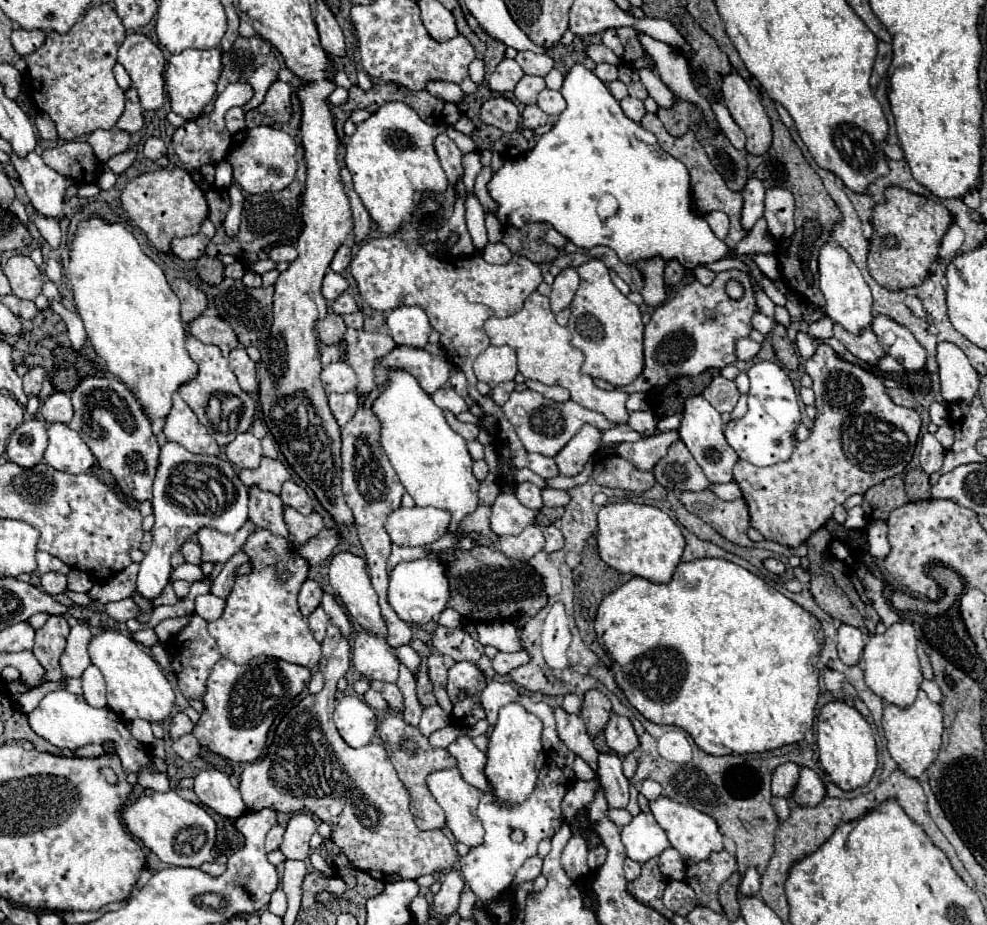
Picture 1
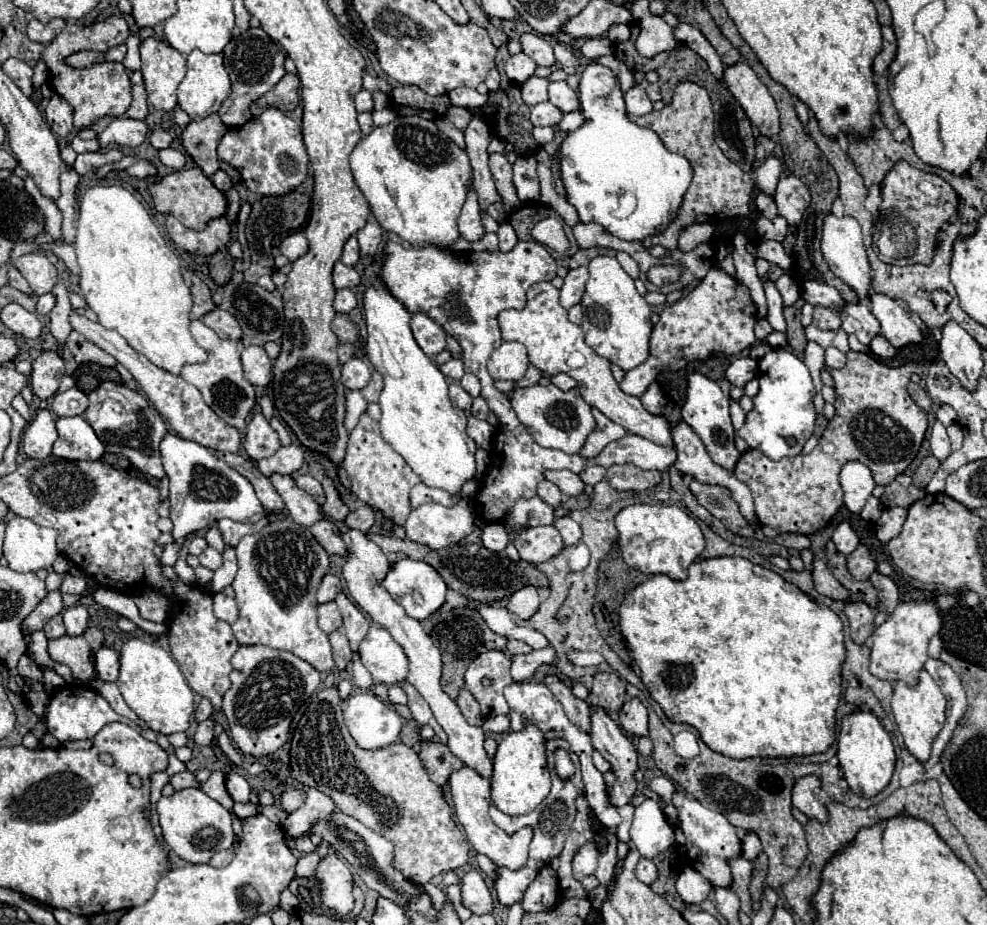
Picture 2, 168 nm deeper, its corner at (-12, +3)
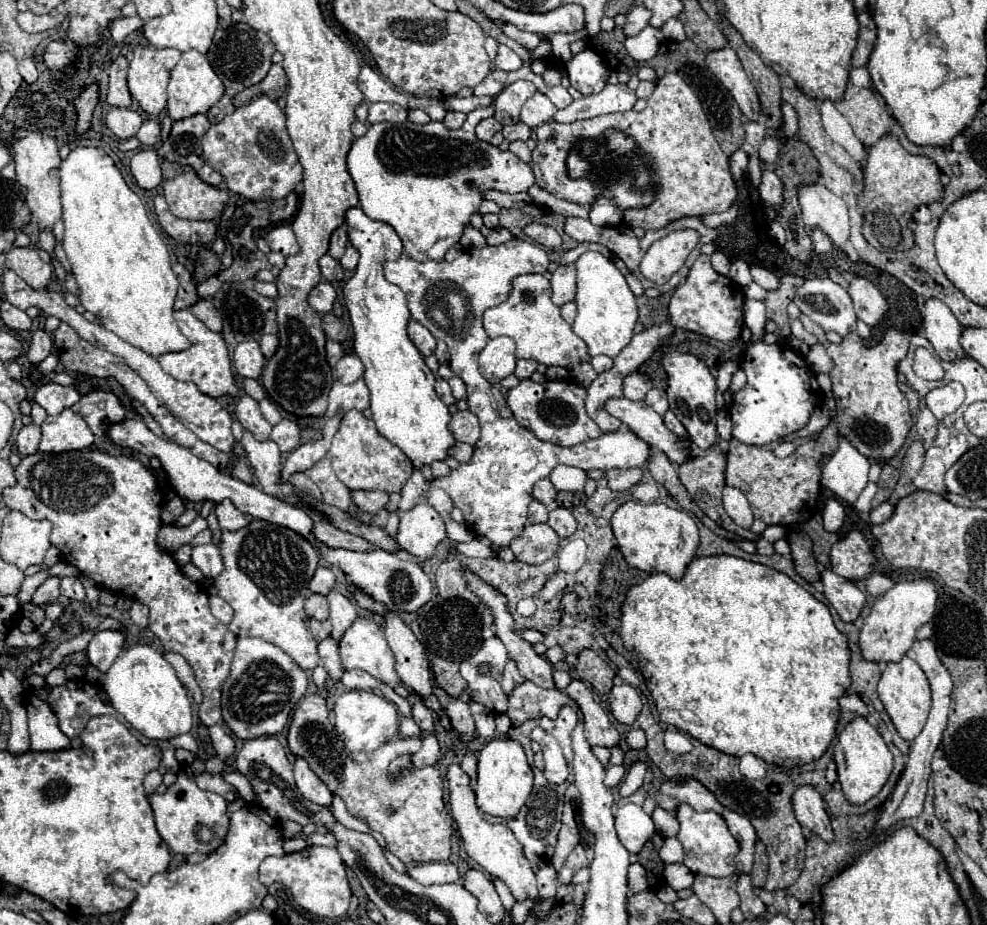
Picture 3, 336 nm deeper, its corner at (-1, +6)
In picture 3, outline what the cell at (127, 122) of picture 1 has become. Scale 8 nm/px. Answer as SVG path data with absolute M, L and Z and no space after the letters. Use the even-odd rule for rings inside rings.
M119 55L109 67L107 103L113 107L129 107L131 105L131 93L127 89L127 67L129 67L129 61L123 55Z

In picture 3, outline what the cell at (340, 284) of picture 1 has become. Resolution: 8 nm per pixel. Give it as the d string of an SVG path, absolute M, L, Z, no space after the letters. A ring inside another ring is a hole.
M323 255L319 259L319 265L321 265L321 275L323 275L325 281L333 283L333 281L341 281L343 279L343 267L331 255Z

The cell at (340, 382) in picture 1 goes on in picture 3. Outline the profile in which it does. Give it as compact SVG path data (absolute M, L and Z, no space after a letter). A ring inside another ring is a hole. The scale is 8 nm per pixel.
M345 355L339 363L337 363L337 379L341 383L355 383L357 379L361 379L365 373L365 367L361 363L361 359L357 355Z

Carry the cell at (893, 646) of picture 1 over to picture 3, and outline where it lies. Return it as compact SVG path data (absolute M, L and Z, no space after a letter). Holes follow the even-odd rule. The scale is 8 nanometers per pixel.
M913 579L895 583L885 595L881 595L871 607L869 617L861 627L861 651L867 661L899 661L915 641L915 633L921 625L929 623L937 607L937 587L931 579Z

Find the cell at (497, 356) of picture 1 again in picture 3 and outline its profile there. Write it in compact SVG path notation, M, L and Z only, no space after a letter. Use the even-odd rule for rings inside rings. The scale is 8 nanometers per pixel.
M495 337L479 353L481 375L491 383L509 377L515 371L515 361L515 341L511 337Z

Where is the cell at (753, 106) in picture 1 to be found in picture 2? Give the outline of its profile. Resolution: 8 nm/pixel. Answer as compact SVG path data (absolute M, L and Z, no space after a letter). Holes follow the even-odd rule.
M738 62L724 70L724 82L748 114L752 126L756 126L762 136L774 138L780 132L778 110L774 98L758 80L754 70L746 62Z

